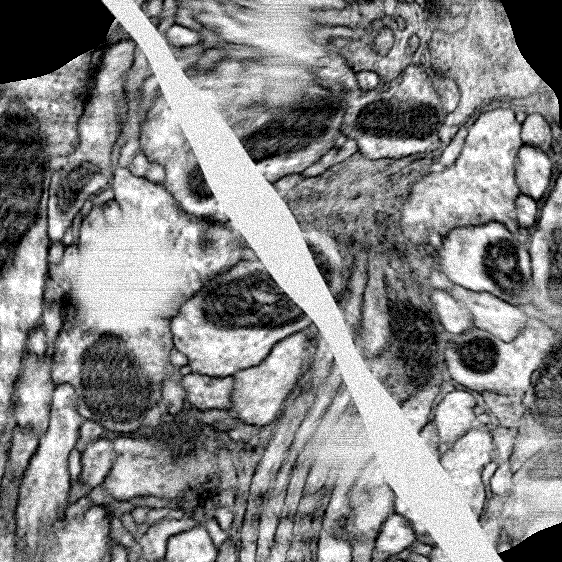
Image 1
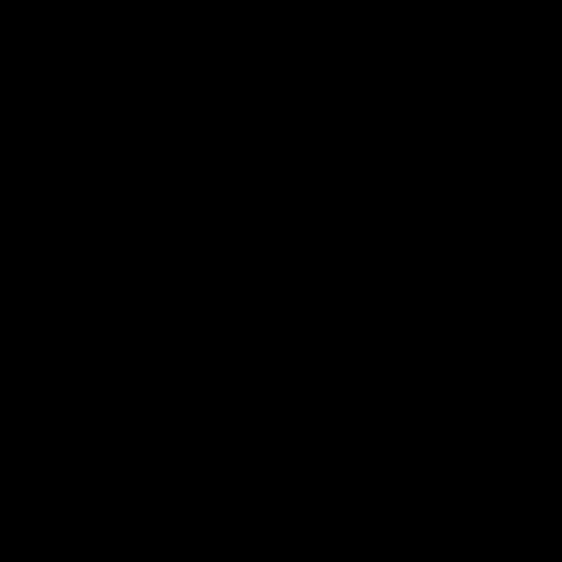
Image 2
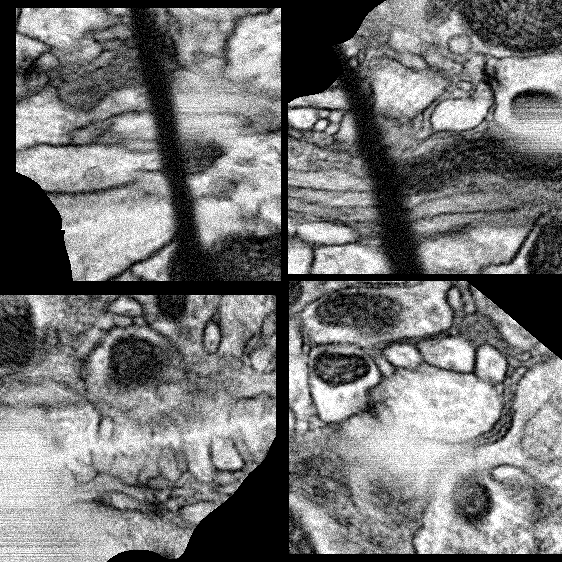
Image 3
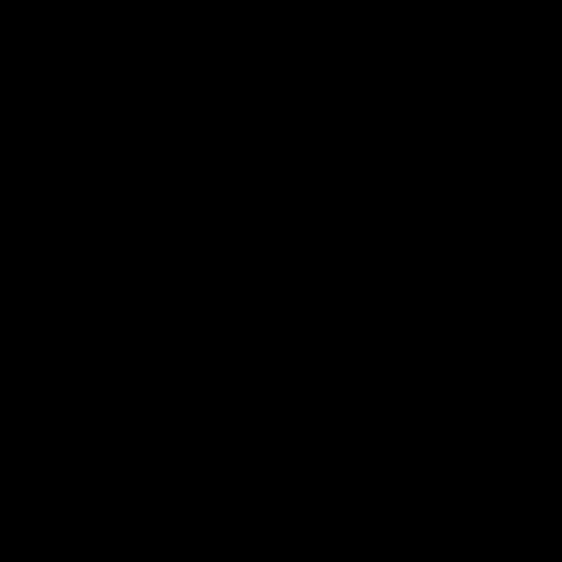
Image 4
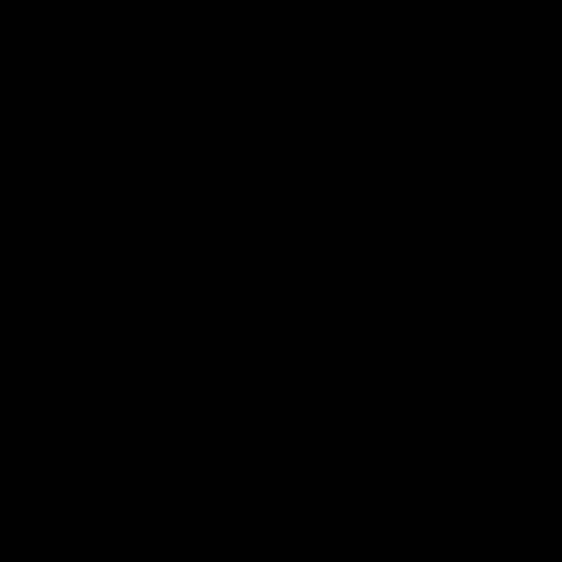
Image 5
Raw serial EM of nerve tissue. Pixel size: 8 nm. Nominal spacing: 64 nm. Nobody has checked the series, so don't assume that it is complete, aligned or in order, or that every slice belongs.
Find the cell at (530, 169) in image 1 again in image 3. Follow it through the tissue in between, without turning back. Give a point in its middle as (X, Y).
(447, 353)

